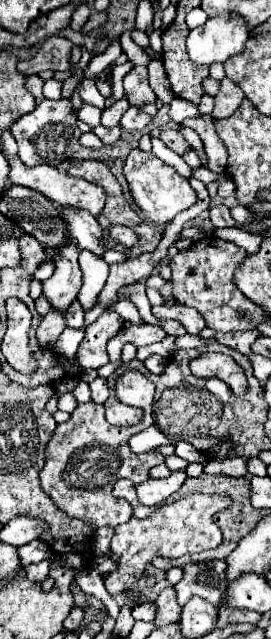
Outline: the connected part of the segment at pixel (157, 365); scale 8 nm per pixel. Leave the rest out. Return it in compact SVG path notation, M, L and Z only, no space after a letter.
M150 356L150 358L144 360L144 366L152 374L162 374L166 370L166 362L168 362L168 358L164 358L164 356Z

